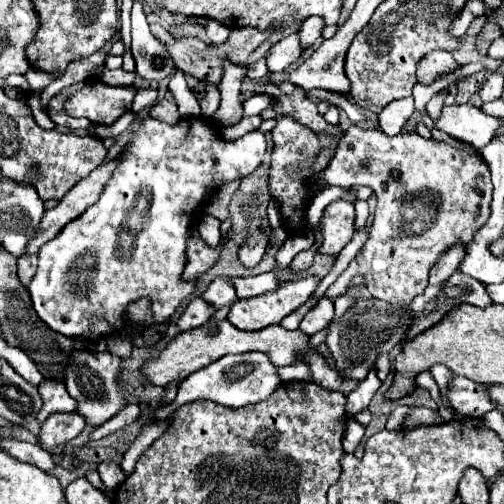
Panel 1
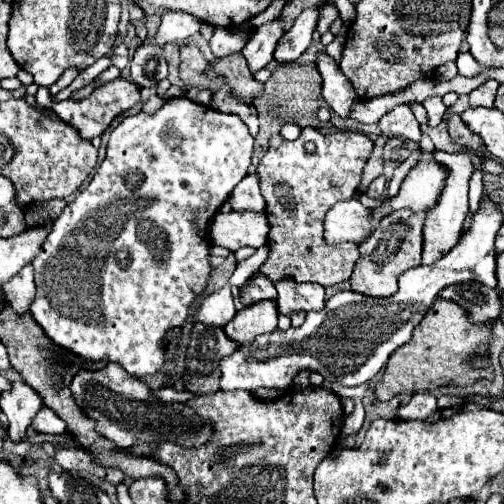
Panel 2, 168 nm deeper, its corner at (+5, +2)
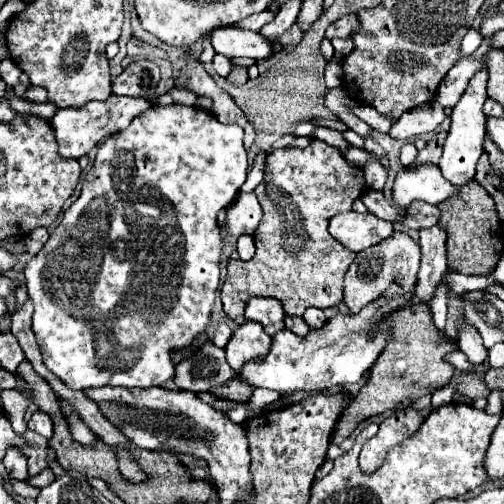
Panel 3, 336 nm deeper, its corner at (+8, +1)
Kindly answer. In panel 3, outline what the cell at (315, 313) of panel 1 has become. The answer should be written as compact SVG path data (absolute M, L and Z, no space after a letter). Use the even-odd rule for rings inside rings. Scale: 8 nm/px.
M286 317L284 323L286 323L286 327L288 327L292 333L296 333L298 337L306 337L308 331L310 331L308 325L306 325L306 321L304 321L302 317Z

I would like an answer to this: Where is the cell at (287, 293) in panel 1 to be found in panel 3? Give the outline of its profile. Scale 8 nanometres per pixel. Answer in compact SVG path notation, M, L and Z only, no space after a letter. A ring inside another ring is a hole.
M246 321L240 325L232 339L226 345L226 359L228 365L240 373L240 369L252 361L252 359L264 359L268 355L268 349L272 345L272 339L266 335L266 331L256 321Z

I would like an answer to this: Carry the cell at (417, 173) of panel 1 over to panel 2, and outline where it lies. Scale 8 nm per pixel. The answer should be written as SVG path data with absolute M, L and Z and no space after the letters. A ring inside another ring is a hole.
M397 212L397 216L383 216L371 236L359 244L361 256L355 262L353 274L349 278L351 290L365 296L391 296L395 294L397 280L405 270L421 264L423 252L423 220L427 212Z

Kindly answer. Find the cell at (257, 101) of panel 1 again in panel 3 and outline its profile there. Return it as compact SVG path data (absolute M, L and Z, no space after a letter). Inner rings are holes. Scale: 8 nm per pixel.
M166 105L166 107L150 107L138 117L132 119L132 123L110 135L98 149L92 169L86 175L86 181L82 183L80 197L64 211L60 225L54 229L46 245L34 259L24 267L26 275L26 287L30 301L34 305L32 315L32 331L36 335L40 353L44 357L46 367L58 375L70 389L88 389L88 387L102 387L102 385L120 385L120 387L162 387L168 379L174 377L176 365L172 363L174 351L192 345L192 341L206 329L212 305L220 281L220 255L224 249L224 237L222 229L216 223L218 211L232 205L236 199L242 183L246 181L246 149L242 145L244 131L236 125L224 125L216 121L216 117L204 109L198 107L186 107L186 105Z

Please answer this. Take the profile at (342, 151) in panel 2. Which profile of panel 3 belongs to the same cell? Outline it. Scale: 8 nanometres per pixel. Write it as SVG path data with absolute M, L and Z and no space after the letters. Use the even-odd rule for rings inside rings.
M312 141L306 149L276 149L266 157L266 171L264 181L254 191L262 209L264 217L254 233L254 245L256 255L250 261L228 261L228 275L222 285L220 297L224 305L224 313L228 319L242 325L246 321L244 307L248 299L252 297L274 297L280 299L286 315L298 315L302 317L308 307L328 309L336 307L342 301L342 283L344 273L348 271L350 263L354 261L356 253L340 245L330 233L328 233L328 221L338 215L352 209L352 203L364 195L368 185L364 179L364 169L350 165L344 155L330 147L324 141Z

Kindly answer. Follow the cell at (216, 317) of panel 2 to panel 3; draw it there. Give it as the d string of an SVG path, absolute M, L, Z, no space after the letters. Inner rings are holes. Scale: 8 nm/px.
M218 323L216 325L216 331L214 331L214 337L212 337L212 343L216 343L220 349L224 349L226 347L226 343L230 341L230 337L232 337L232 329L226 325L226 323Z

